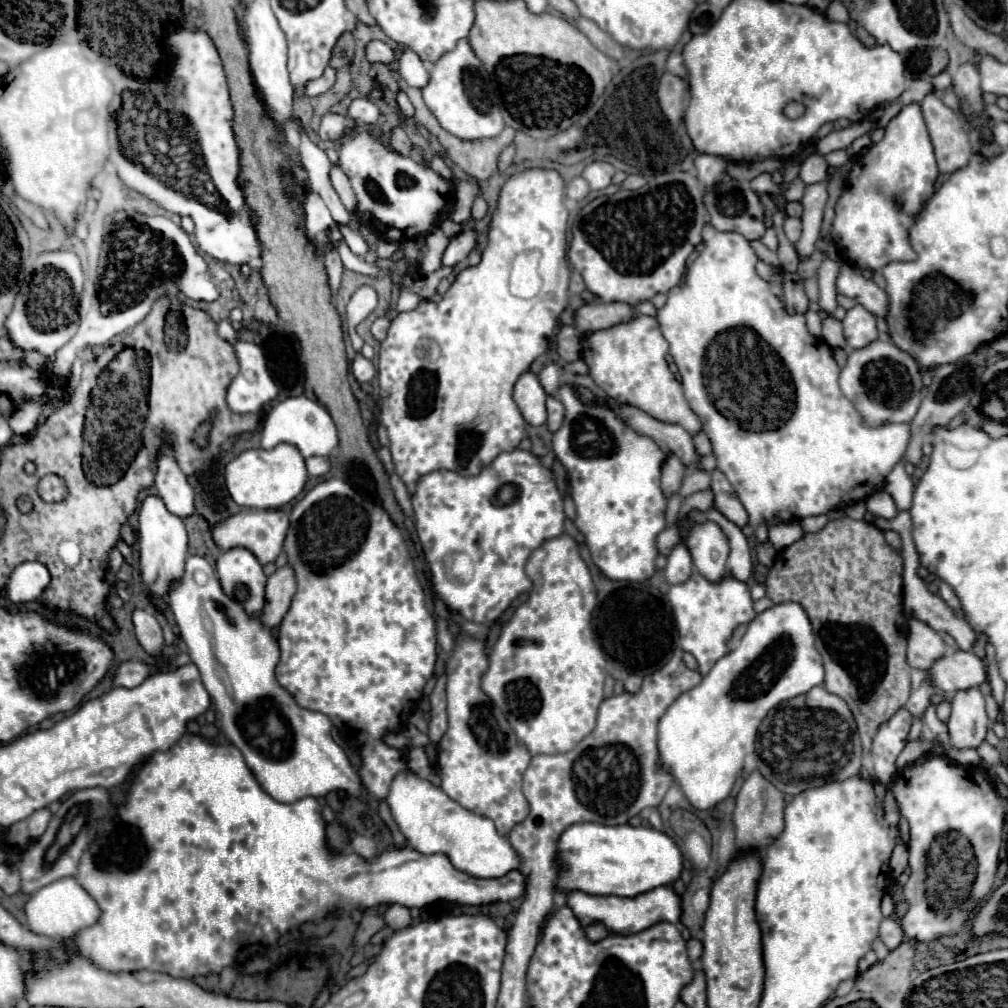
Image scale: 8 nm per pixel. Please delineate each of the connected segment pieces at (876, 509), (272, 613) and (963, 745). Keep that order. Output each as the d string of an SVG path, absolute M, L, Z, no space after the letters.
M874 492L866 500L866 504L870 504L868 510L874 516L880 516L880 518L886 518L886 520L890 520L890 518L894 518L898 514L898 508L896 508L896 504L894 504L894 500L892 500L892 496L888 492Z
M282 566L278 568L266 584L266 602L260 614L260 622L268 628L274 630L280 620L284 618L284 614L290 608L290 600L296 592L296 578L290 566Z
M978 688L956 692L952 698L952 720L948 720L950 746L958 750L978 748L986 740L988 726L982 692Z

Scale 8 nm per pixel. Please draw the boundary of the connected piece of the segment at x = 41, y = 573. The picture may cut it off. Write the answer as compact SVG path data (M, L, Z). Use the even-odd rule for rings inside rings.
M24 562L14 568L6 586L6 598L12 604L36 600L50 584L50 572L40 562Z

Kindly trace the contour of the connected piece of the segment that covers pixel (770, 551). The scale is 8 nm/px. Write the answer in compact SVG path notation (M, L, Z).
M766 540L766 542L760 542L758 546L756 546L756 554L758 554L758 560L766 566L766 568L770 568L774 560L777 556L777 551L774 550L774 546Z

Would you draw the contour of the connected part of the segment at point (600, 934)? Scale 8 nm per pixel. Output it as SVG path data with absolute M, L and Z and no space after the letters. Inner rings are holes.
M592 924L592 926L586 930L586 936L588 936L590 942L600 942L600 940L604 940L604 938L608 936L608 932L606 932L606 928L604 928L602 924Z

